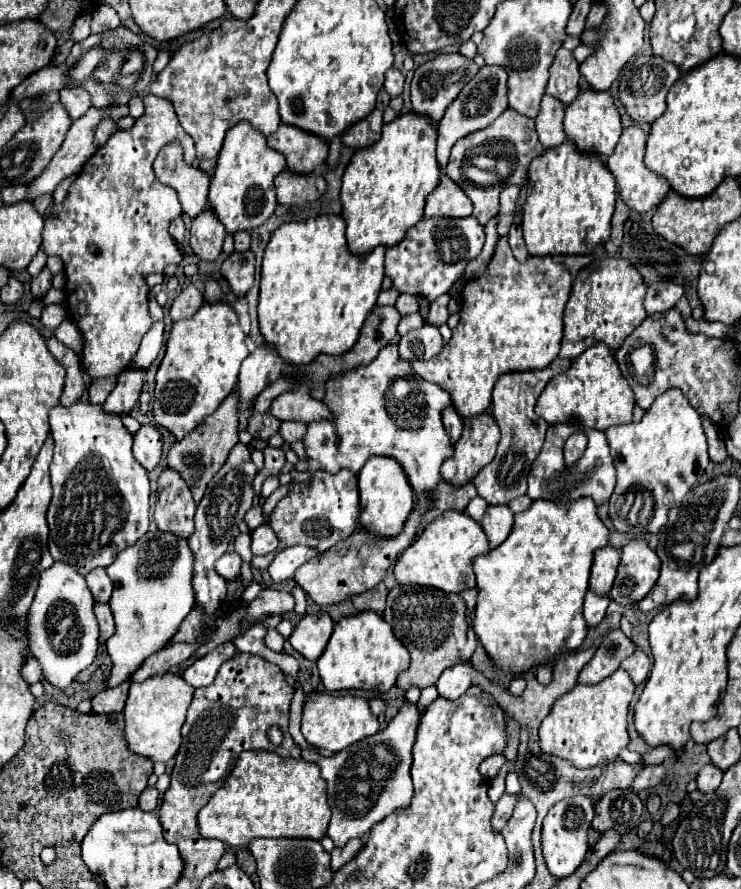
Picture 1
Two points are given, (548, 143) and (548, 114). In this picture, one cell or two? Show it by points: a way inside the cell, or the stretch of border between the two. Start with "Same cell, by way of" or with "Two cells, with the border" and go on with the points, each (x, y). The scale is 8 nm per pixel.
Same cell, by way of (554, 140)

